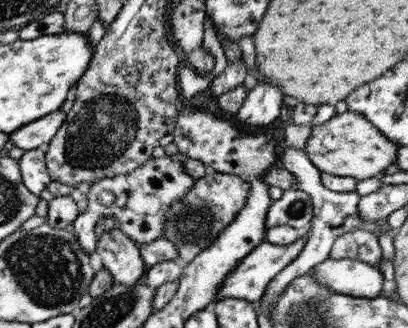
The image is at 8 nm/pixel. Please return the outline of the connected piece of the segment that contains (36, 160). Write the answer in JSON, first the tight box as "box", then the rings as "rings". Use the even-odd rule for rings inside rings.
{"box":[19,148,51,196],"rings":[[[39,148],[29,150],[19,159],[22,183],[34,195],[40,196],[41,191],[46,189],[51,182],[46,163],[45,153]]]}

